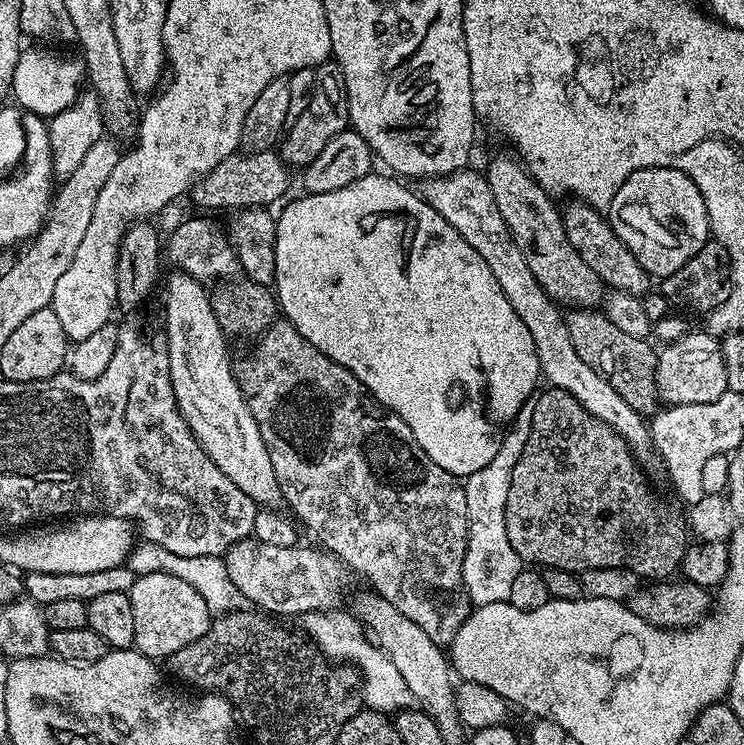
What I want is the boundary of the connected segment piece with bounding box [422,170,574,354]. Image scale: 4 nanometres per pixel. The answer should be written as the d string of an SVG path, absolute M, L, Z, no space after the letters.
M461 170L451 172L448 176L425 179L422 189L424 201L438 210L438 214L442 214L442 218L446 218L446 222L450 222L450 226L454 226L454 230L458 230L458 234L462 234L462 238L466 238L466 242L470 242L470 246L482 254L498 286L502 286L502 294L506 294L510 306L514 306L514 314L518 314L526 330L530 330L530 338L534 338L534 350L538 350L538 354L568 354L574 351L561 305L549 298L538 278L534 278L530 266L526 266L526 257L522 255L522 250L518 250L518 242L514 242L510 226L506 226L498 205L494 203L494 193L488 185L487 175L480 173L479 176L472 171Z

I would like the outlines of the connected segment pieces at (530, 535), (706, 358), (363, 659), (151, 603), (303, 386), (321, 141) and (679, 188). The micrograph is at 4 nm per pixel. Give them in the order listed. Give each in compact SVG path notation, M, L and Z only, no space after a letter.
M551 386L545 389L534 400L534 404L544 411L541 416L536 414L532 417L528 442L534 447L522 450L522 458L518 458L518 471L510 478L510 494L506 498L506 506L510 509L510 546L516 548L525 565L536 566L540 560L541 569L557 568L582 573L599 568L615 568L619 564L621 568L634 570L634 574L648 582L663 576L675 577L678 572L677 554L683 554L690 543L690 532L685 521L667 512L652 497L636 465L637 457L609 424L594 418L594 414L584 409L582 402L578 402L578 398L566 390Z
M688 330L673 344L664 344L656 358L656 388L660 391L661 401L668 406L718 402L718 398L728 391L726 362L722 358L720 340L706 330Z
M342 608L325 610L323 612L309 612L303 617L302 624L306 630L305 633L312 637L315 647L327 658L334 662L348 662L344 660L354 660L354 665L360 673L362 685L362 700L363 703L371 711L379 711L385 714L394 714L398 711L403 711L405 708L413 707L417 703L417 699L406 686L406 681L403 680L402 674L395 667L394 662L381 648L370 641L367 631L360 620L351 612L344 612Z
M170 573L137 575L127 591L134 610L134 647L136 651L157 662L167 661L186 646L198 642L212 626L214 616L198 590Z
M277 319L275 324L271 324L265 330L262 339L257 344L260 345L249 356L235 361L234 371L238 386L250 406L250 414L254 414L254 422L258 422L258 430L262 430L262 442L266 442L270 462L274 462L274 474L280 483L283 503L285 505L288 503L292 507L293 513L291 512L291 515L301 525L304 523L321 540L319 543L331 555L347 567L349 564L358 575L365 576L372 583L370 588L375 595L390 602L390 606L394 606L394 610L406 614L406 618L410 618L410 622L422 626L422 630L426 630L426 634L430 634L430 638L435 644L451 645L456 631L462 626L462 622L470 611L468 592L464 589L464 559L468 545L468 511L466 510L464 484L454 474L442 470L442 466L438 466L438 462L434 462L430 458L430 454L426 454L426 450L422 450L422 446L418 446L418 438L414 438L414 434L410 434L410 426L406 426L406 422L402 422L402 418L398 418L398 414L394 414L388 408L383 408L364 389L362 382L358 382L358 378L354 378L354 374L350 374L350 370L346 370L346 366L326 358L326 354L322 354L322 350L310 346L310 342L306 342L306 338L302 338L302 334L298 334L298 330L294 330L294 326L287 320Z
M325 62L315 69L316 87L306 110L300 117L289 123L279 145L280 157L289 166L303 166L314 162L318 154L322 154L326 142L349 127L348 95L344 89L344 76L334 62Z
M643 168L630 174L614 194L606 219L652 278L669 276L678 266L686 266L710 238L706 202L698 186L673 168Z

